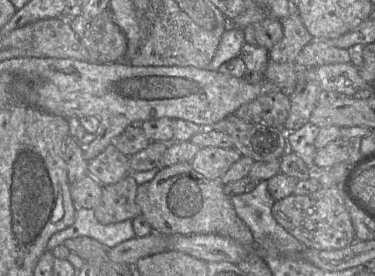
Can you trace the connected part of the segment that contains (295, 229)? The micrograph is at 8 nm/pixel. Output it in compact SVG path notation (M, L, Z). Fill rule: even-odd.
M339 187L322 188L317 191L297 195L295 193L276 200L272 206L274 219L307 249L336 250L355 240L351 217L347 209L347 198Z

